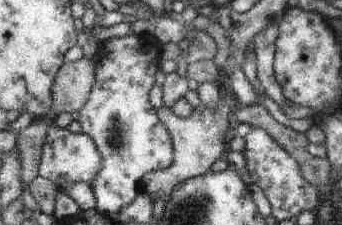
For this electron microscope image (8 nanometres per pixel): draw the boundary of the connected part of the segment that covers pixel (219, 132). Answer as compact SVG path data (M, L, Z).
M229 91L225 99L220 98L220 105L215 110L199 105L186 119L176 117L169 108L161 106L155 114L158 121L165 127L172 146L171 164L164 169L156 170L143 175L138 181L139 191L146 193L149 199L164 199L167 201L173 189L184 180L208 173L216 160L224 158L227 151L226 133L229 129L228 115L237 107L233 93Z

